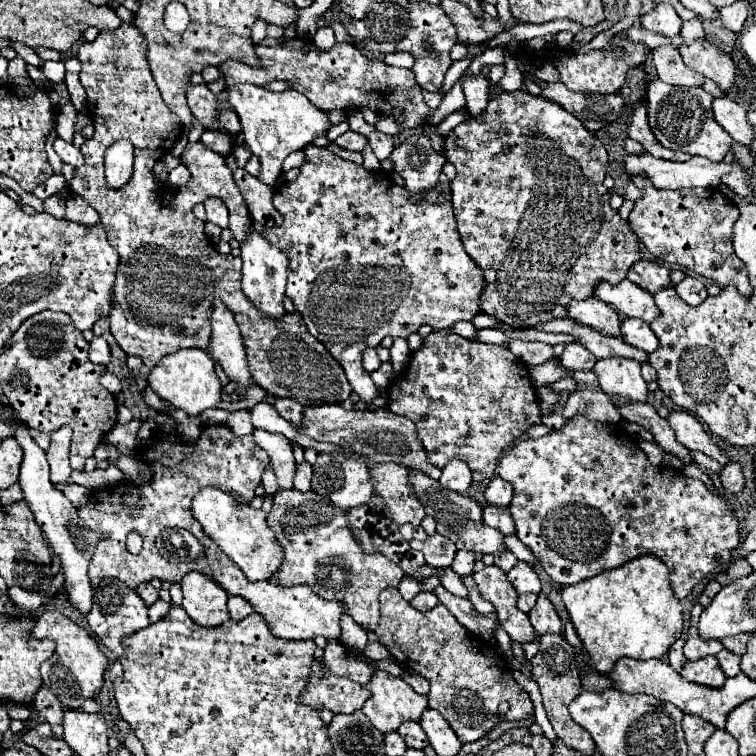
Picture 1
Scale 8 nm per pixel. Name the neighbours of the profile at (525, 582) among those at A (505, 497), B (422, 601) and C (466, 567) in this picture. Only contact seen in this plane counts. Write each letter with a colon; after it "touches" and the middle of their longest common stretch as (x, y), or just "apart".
A: apart
B: apart
C: apart

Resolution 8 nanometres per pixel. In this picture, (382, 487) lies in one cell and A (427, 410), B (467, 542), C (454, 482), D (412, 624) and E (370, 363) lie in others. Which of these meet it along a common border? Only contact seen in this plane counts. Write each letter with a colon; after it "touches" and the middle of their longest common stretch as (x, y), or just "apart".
A: apart
B: touches (416, 494)
C: apart
D: apart
E: apart

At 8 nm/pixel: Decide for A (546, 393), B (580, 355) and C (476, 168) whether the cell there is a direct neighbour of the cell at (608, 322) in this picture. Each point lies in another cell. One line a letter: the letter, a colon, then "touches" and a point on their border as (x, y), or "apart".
A: apart
B: apart
C: touches (576, 300)

